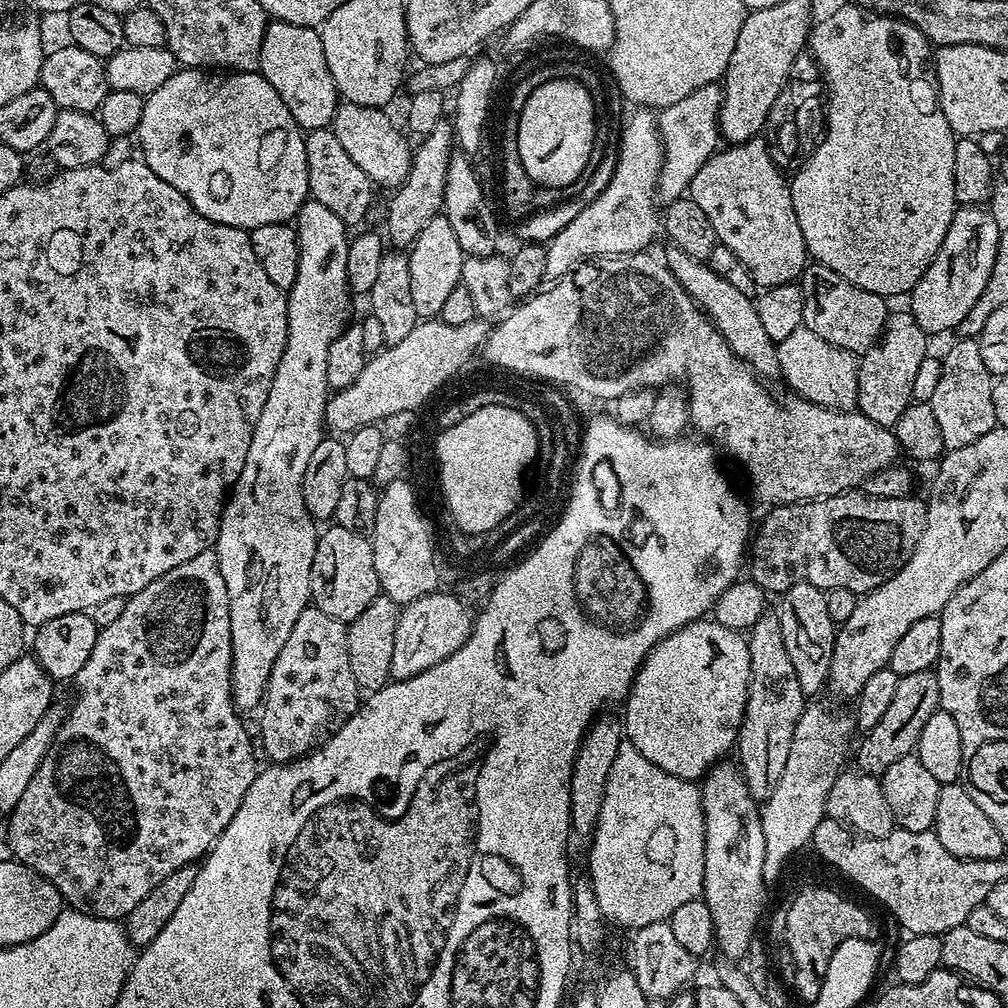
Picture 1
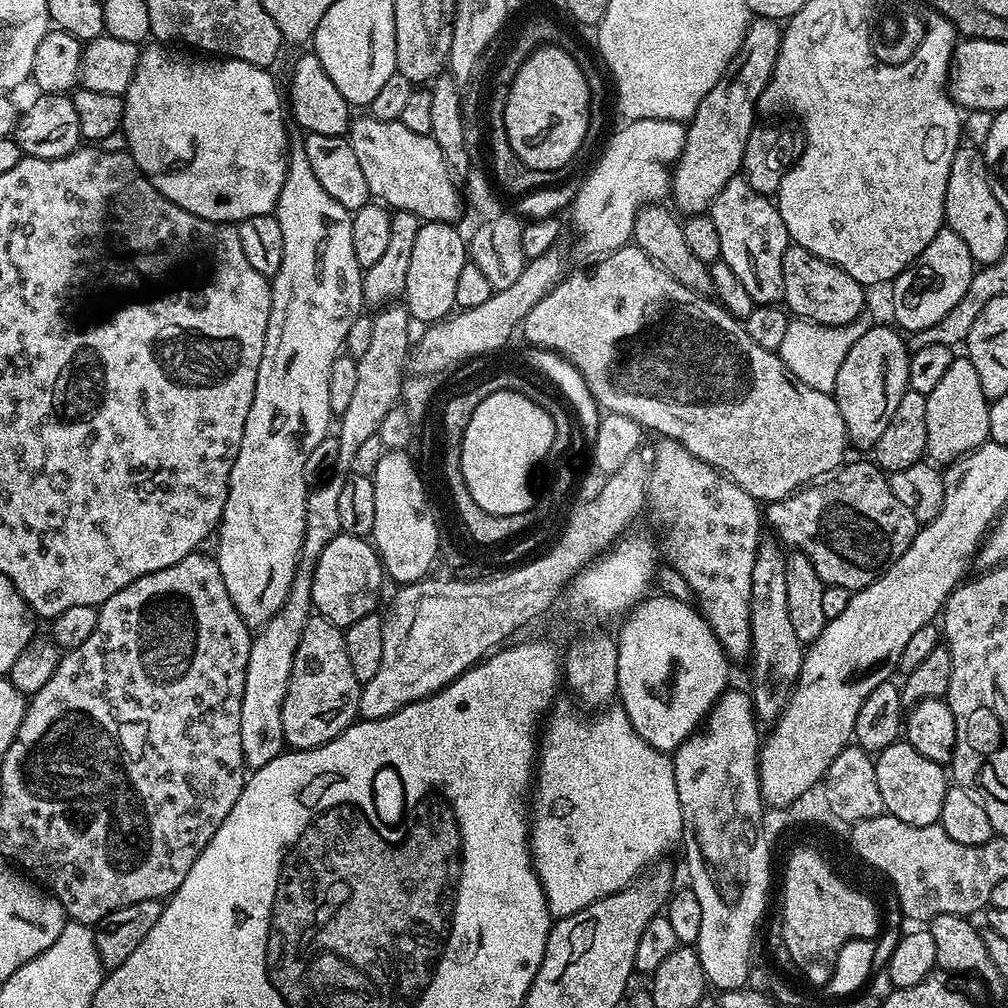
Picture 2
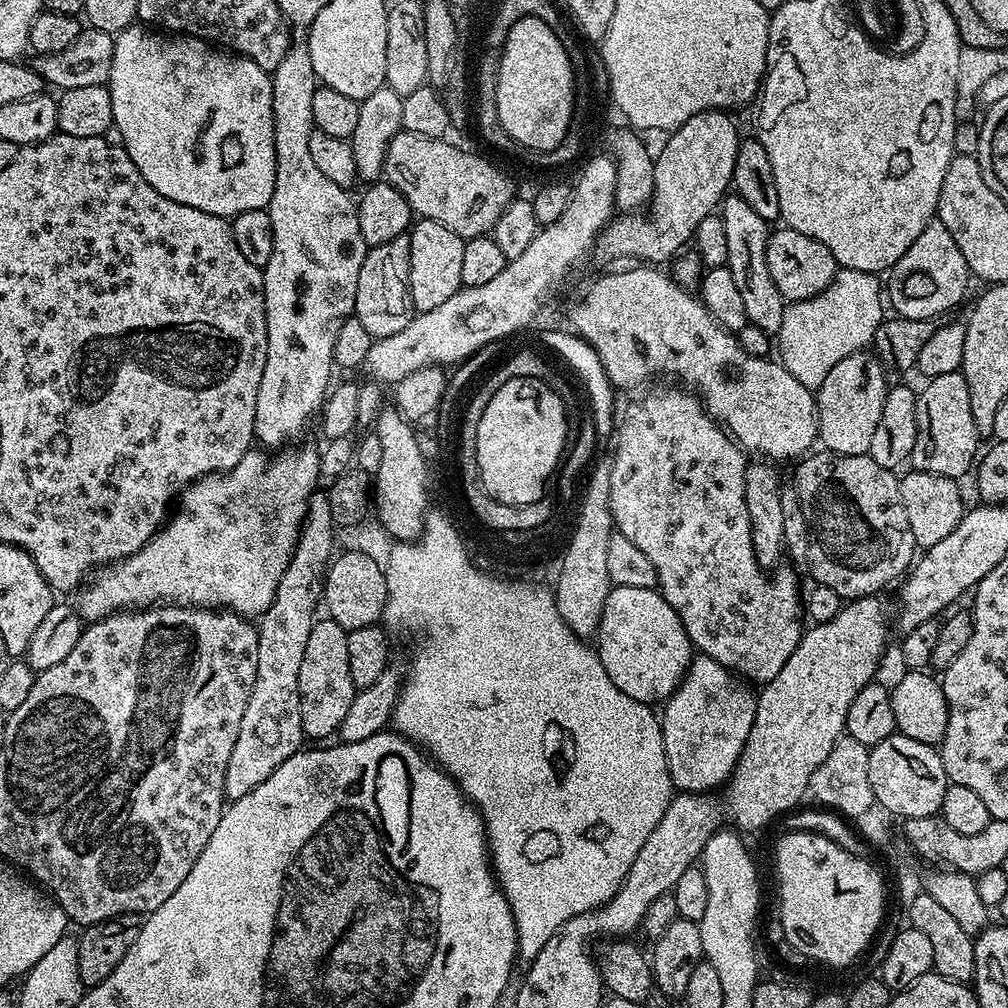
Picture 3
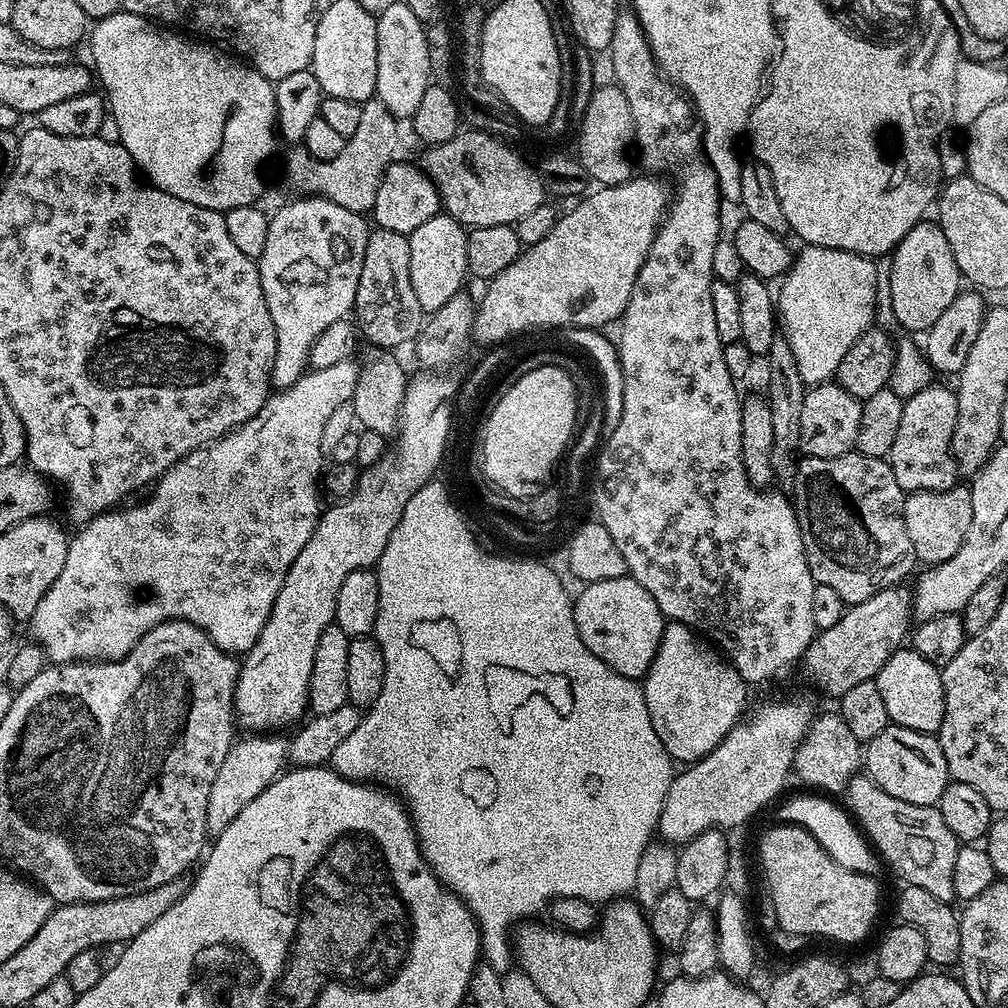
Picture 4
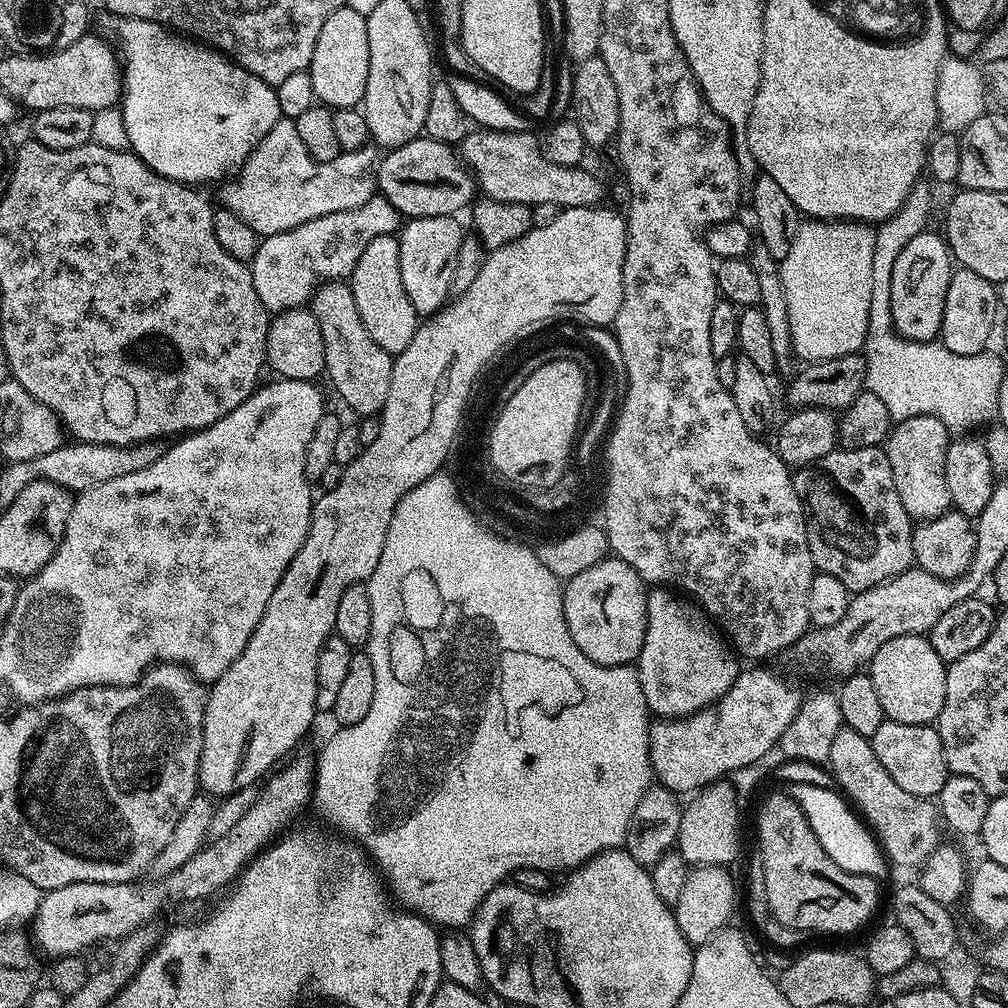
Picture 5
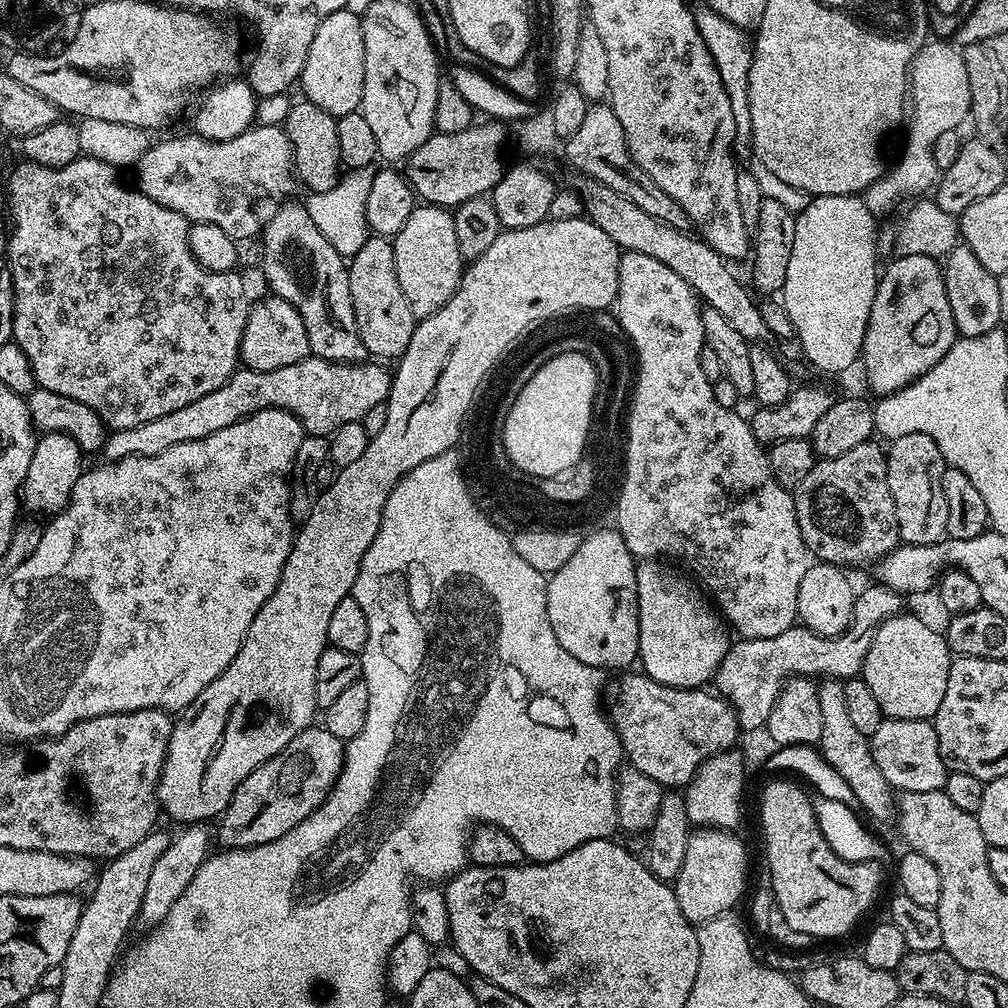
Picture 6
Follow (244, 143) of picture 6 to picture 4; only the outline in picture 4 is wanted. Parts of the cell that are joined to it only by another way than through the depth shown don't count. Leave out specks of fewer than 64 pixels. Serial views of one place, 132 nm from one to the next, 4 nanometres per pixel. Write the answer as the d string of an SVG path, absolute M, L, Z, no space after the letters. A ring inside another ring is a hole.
M378 99L365 100L362 105L362 119L358 130L354 130L354 134L346 141L342 154L338 154L338 158L333 160L316 160L302 146L292 146L288 152L288 157L284 160L284 176L297 188L297 193L305 196L321 196L330 202L336 202L338 206L346 206L346 210L358 212L361 214L371 213L376 195L378 194L378 186L384 177L384 171L391 166L397 159L396 143L400 140L400 132L396 129L398 124L397 117L390 114L390 110L386 110L386 106Z

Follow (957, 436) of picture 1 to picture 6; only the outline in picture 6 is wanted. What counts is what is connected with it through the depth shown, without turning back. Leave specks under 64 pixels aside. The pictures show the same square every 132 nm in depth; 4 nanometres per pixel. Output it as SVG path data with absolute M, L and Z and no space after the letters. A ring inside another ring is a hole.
M906 434L902 438L891 441L887 445L888 481L890 482L890 498L894 498L894 510L898 514L898 530L900 539L905 544L937 544L948 536L946 530L946 494L942 490L942 474L946 467L942 458L942 450L926 434Z

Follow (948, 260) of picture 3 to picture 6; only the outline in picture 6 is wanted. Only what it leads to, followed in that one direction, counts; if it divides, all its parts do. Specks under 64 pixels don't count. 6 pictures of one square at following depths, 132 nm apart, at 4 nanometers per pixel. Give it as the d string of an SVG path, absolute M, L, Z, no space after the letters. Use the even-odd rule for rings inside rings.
M913 254L910 257L896 256L888 269L879 273L874 294L874 306L870 306L870 318L864 335L862 365L864 376L877 397L888 396L913 384L918 377L926 374L950 350L958 338L954 314L950 310L950 298L946 298L944 273L935 259Z

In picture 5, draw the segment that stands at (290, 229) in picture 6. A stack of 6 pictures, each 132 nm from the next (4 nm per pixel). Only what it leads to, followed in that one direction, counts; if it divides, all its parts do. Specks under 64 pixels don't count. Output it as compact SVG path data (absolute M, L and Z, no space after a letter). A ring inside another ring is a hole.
M329 280L320 285L312 294L310 301L310 311L314 314L314 318L318 318L318 330L322 330L322 342L324 343L324 372L328 380L332 383L334 391L340 395L340 400L352 412L357 412L357 417L376 416L383 413L384 403L386 402L386 394L390 394L390 374L392 373L393 353L382 350L382 346L378 346L378 342L374 342L374 338L370 338L370 334L366 334L366 326L362 326L362 318L358 318L358 306L354 302L354 294L352 293L351 283L344 280Z

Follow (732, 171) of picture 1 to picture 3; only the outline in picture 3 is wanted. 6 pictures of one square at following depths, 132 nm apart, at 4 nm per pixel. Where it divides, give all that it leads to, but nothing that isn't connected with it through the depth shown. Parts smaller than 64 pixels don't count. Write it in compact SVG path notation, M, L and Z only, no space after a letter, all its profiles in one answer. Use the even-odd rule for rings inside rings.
M725 195L722 201L722 215L726 226L726 243L730 254L726 267L734 274L734 283L738 285L738 294L746 310L749 324L758 327L767 334L779 333L782 326L782 314L786 307L783 294L774 286L770 270L766 266L766 246L770 235L769 221L758 218L741 196Z

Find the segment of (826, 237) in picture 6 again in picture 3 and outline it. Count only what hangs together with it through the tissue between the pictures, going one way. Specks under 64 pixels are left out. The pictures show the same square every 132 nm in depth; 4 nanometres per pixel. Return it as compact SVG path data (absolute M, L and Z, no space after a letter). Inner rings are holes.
M840 268L830 286L822 290L822 294L809 300L797 300L785 307L782 326L778 333L779 363L783 364L786 370L790 370L790 374L794 374L794 378L798 378L802 386L813 390L820 388L822 381L826 379L826 374L830 374L830 370L834 370L834 366L838 366L842 358L850 358L850 354L865 351L875 341L878 326L884 319L886 319L886 300L882 295L881 277L874 272Z

